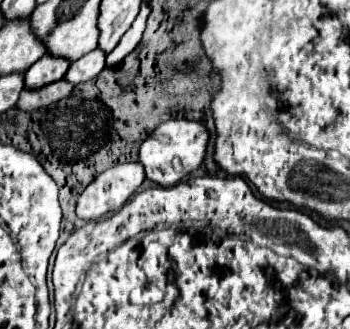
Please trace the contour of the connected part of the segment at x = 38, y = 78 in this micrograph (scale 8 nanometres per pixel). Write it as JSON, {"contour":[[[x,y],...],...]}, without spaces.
{"contour":[[[44,55],[26,71],[26,87],[36,89],[48,83],[54,83],[62,79],[72,63],[66,63],[66,59],[50,59],[50,55]]]}

